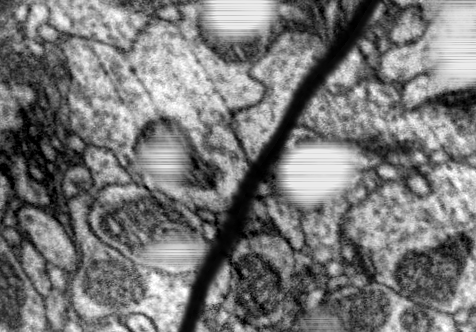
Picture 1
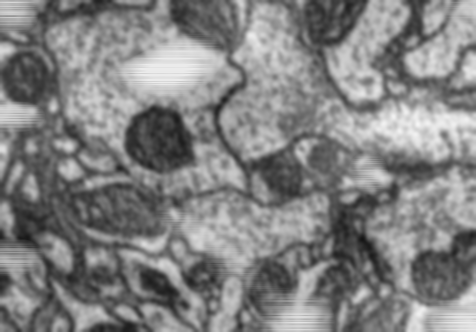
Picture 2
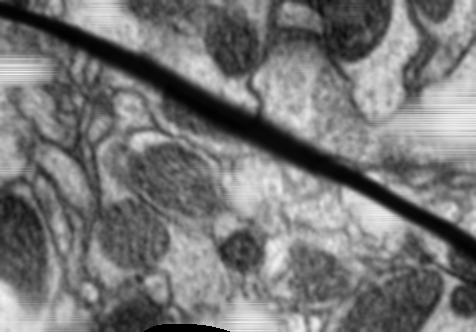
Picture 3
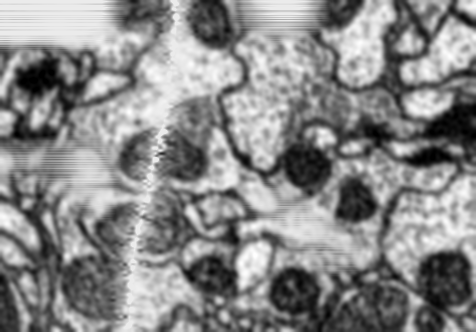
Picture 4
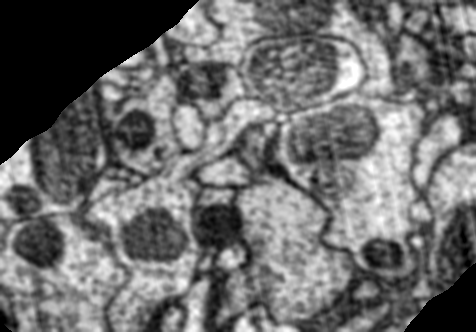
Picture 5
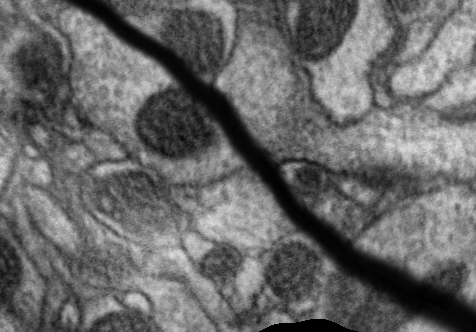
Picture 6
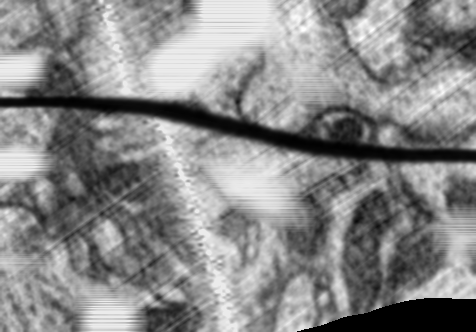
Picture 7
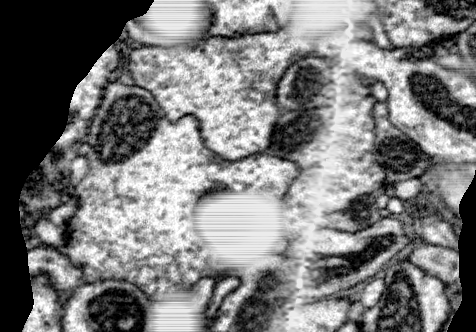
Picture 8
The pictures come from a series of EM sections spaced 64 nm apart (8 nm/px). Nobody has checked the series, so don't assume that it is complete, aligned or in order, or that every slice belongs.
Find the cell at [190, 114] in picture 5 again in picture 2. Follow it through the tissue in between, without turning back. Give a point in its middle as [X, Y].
[233, 293]

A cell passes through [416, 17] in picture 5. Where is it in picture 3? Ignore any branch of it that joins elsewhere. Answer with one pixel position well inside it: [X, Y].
[69, 121]

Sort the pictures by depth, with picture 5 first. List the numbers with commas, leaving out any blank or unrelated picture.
5, 4, 3, 1, 6, 2, 7, 8

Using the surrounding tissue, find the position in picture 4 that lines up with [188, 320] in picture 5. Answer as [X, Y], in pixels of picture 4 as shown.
[396, 122]

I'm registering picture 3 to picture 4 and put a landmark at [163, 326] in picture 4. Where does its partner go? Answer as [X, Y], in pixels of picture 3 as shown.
[195, 303]

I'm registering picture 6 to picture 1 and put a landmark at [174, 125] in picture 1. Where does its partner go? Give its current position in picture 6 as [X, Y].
[180, 97]

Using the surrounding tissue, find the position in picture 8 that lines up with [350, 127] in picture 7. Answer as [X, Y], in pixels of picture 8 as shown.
[304, 73]

